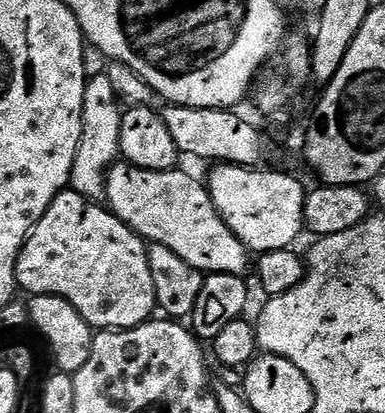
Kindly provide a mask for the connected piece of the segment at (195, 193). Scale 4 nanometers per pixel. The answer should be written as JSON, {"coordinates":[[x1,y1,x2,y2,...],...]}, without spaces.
{"coordinates":[[125,161,107,171,106,205,133,233,148,243,177,252,185,264,208,274,246,275,249,251,217,212,210,189,183,168,153,172]]}

